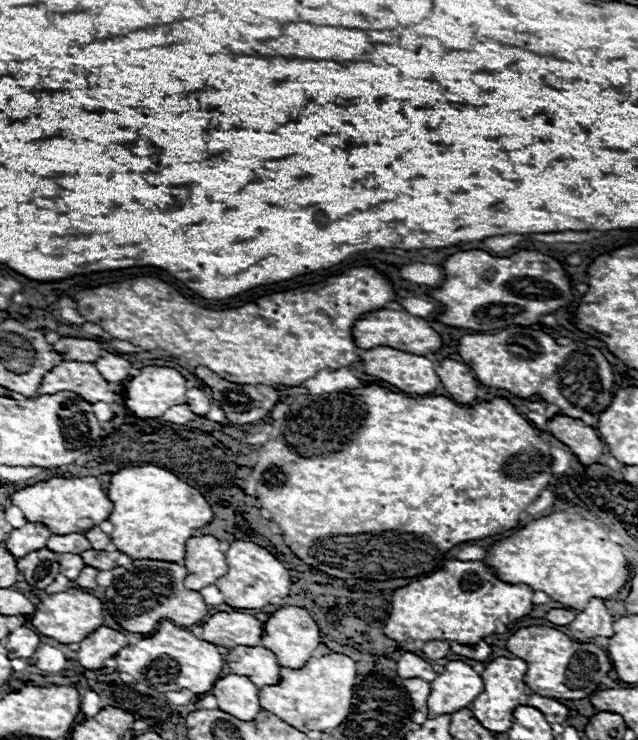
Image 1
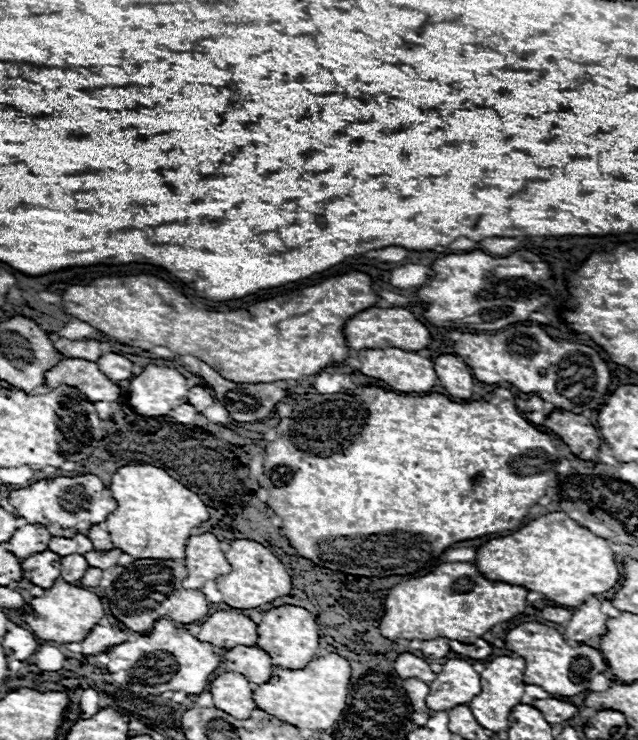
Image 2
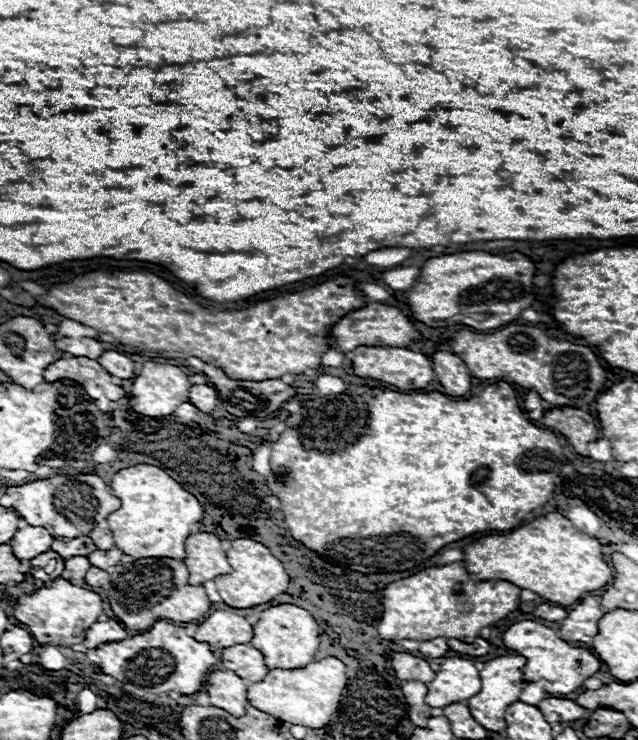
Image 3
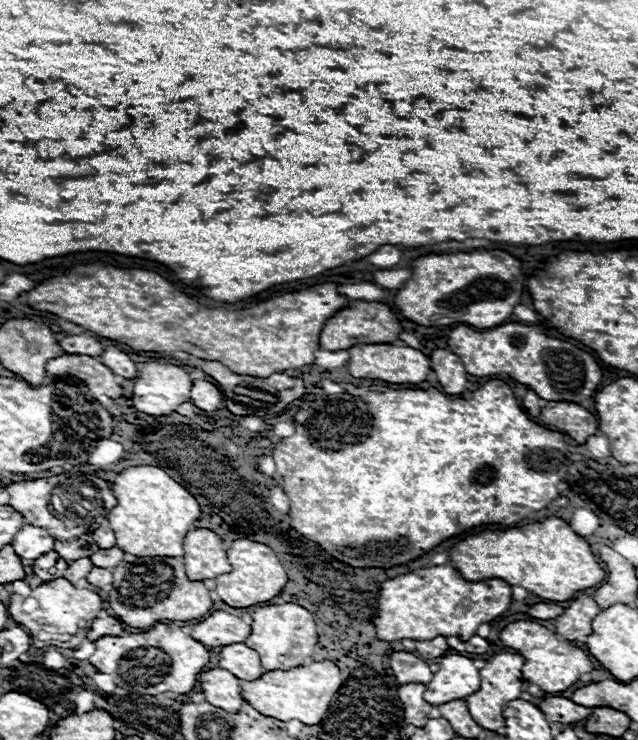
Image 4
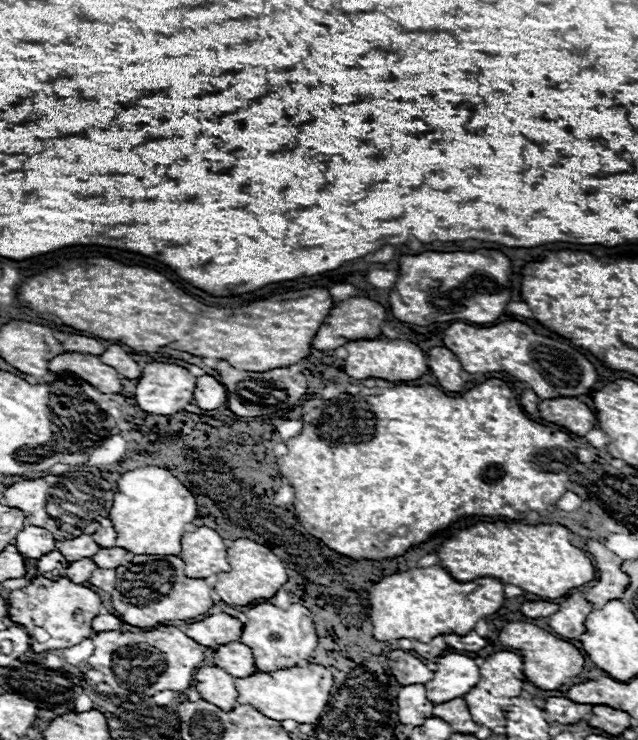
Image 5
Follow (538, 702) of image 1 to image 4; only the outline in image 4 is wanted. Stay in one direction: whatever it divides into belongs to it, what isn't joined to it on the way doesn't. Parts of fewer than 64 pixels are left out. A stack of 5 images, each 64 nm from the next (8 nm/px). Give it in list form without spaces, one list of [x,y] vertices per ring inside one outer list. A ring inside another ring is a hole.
[[[550,696],[550,698],[542,700],[538,706],[542,708],[542,714],[546,716],[546,720],[550,720],[550,722],[560,722],[560,724],[578,722],[578,720],[584,720],[586,716],[590,716],[590,708],[578,706],[578,704],[574,704],[570,698]]]

